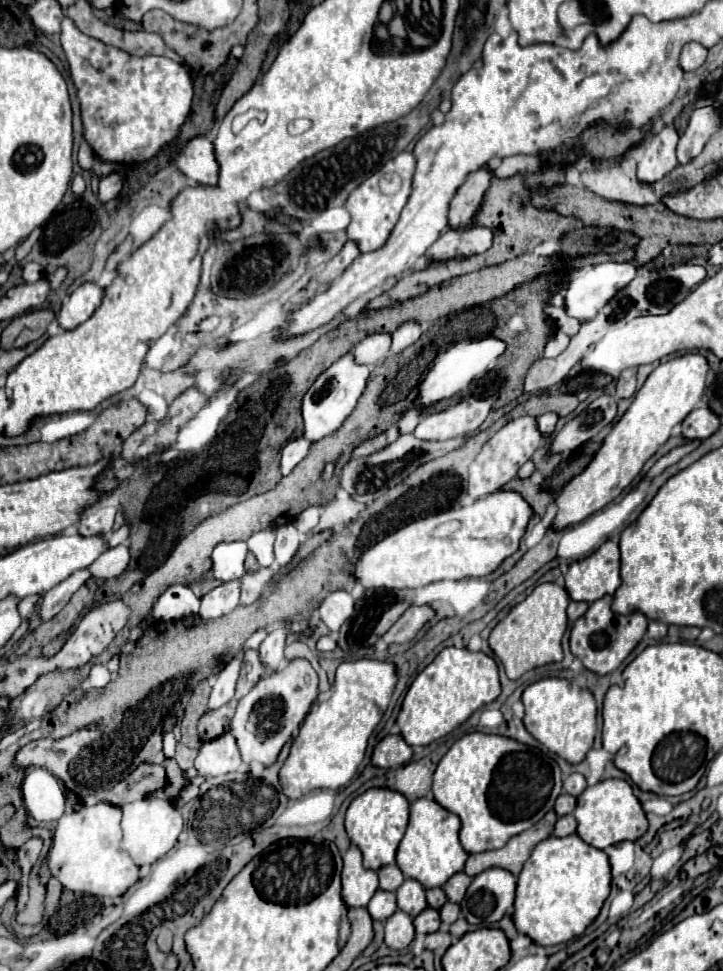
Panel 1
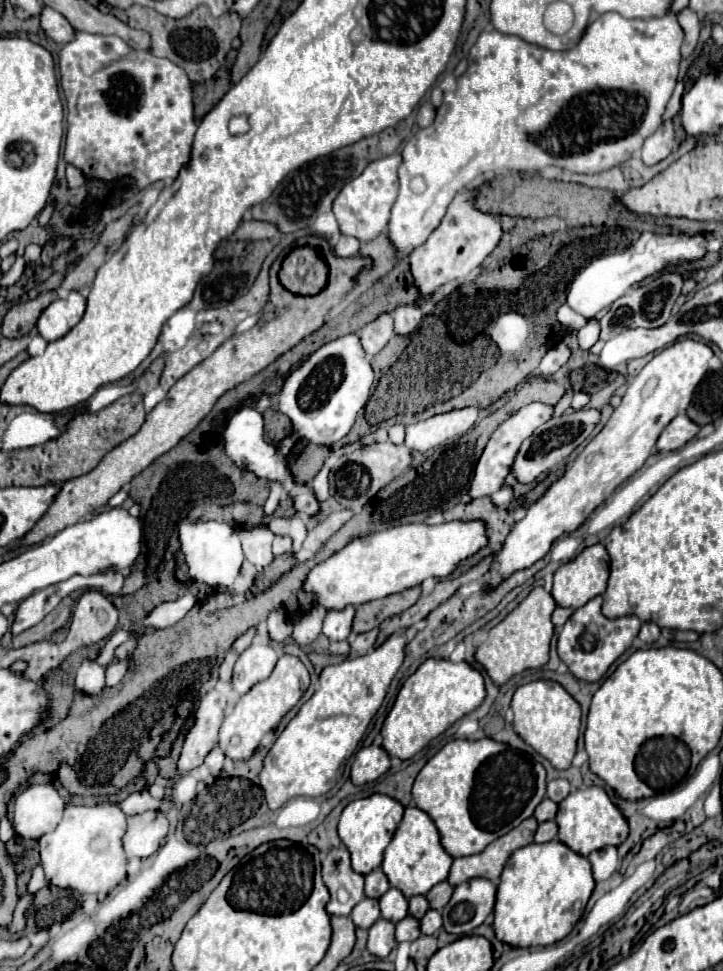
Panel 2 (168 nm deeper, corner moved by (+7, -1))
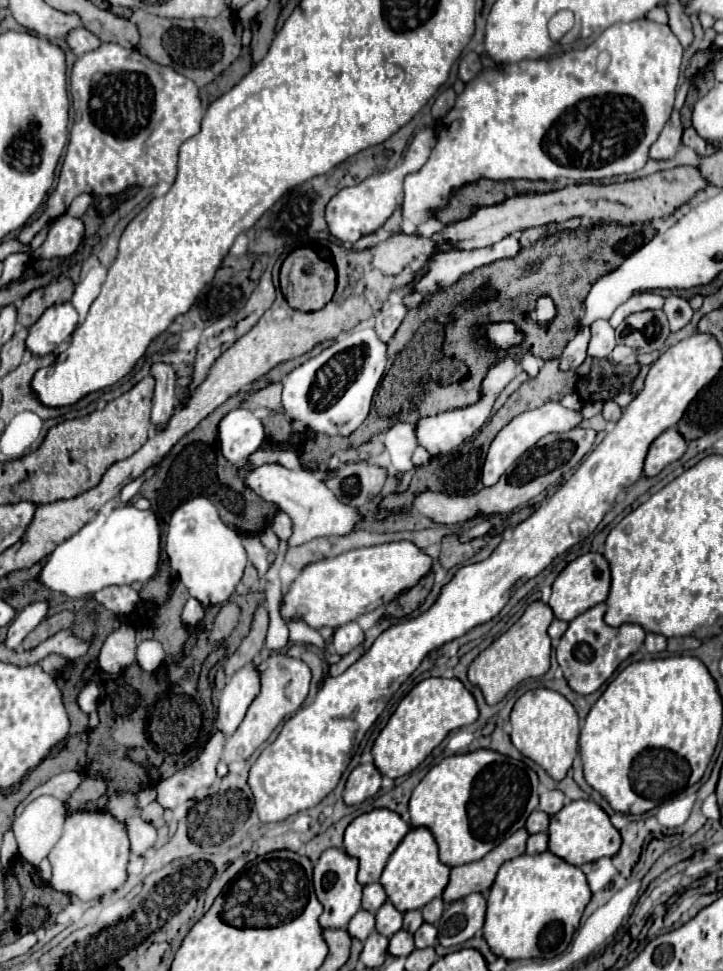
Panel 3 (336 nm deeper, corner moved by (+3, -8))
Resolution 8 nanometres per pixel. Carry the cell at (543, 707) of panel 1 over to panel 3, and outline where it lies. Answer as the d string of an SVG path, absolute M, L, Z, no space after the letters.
M545 687L531 689L515 701L511 725L511 743L517 747L517 751L543 767L551 779L561 781L571 769L579 743L579 717L573 705L557 691Z

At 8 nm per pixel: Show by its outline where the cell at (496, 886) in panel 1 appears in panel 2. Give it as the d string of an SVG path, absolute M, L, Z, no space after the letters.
M471 878L459 886L443 908L443 926L447 932L465 936L485 922L493 912L497 886L487 878Z

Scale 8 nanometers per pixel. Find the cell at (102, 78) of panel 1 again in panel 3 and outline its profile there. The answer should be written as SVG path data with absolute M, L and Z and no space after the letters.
M103 43L99 49L81 55L71 71L71 95L75 121L69 133L69 145L65 161L61 167L57 189L45 201L45 211L31 225L23 227L19 233L21 243L29 243L39 231L43 231L51 221L65 215L67 207L77 195L89 193L95 197L117 195L129 185L153 187L159 181L173 183L177 175L177 155L183 141L199 133L199 123L203 119L199 89L191 79L163 67L137 49L125 49L117 43Z

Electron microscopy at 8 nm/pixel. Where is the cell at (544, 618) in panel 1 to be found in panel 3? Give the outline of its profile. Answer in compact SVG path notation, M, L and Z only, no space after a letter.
M535 601L531 603L521 619L503 633L497 641L493 641L467 669L467 679L471 685L477 685L487 701L487 705L499 703L507 691L511 691L517 683L529 677L539 677L549 671L549 655L551 655L551 639L547 637L547 627L553 621L553 611L549 605Z

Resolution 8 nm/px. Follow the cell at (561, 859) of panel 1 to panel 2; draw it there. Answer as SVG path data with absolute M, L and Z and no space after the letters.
M559 840L527 844L511 854L497 886L495 934L511 946L549 946L571 934L593 894L591 862Z

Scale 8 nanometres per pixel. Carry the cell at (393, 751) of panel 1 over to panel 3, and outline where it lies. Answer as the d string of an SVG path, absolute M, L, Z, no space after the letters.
M373 763L359 765L351 771L345 791L343 791L343 801L345 805L357 805L369 797L373 797L381 787L381 773L375 769Z

